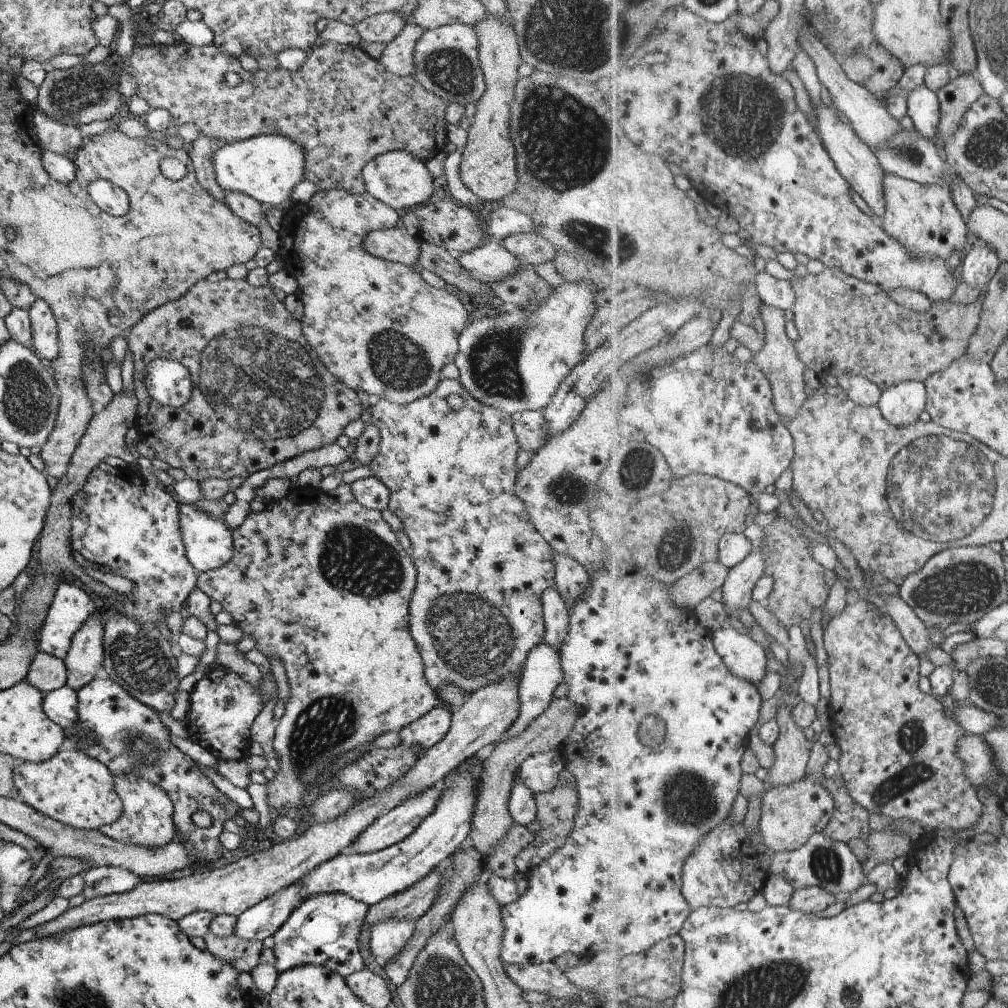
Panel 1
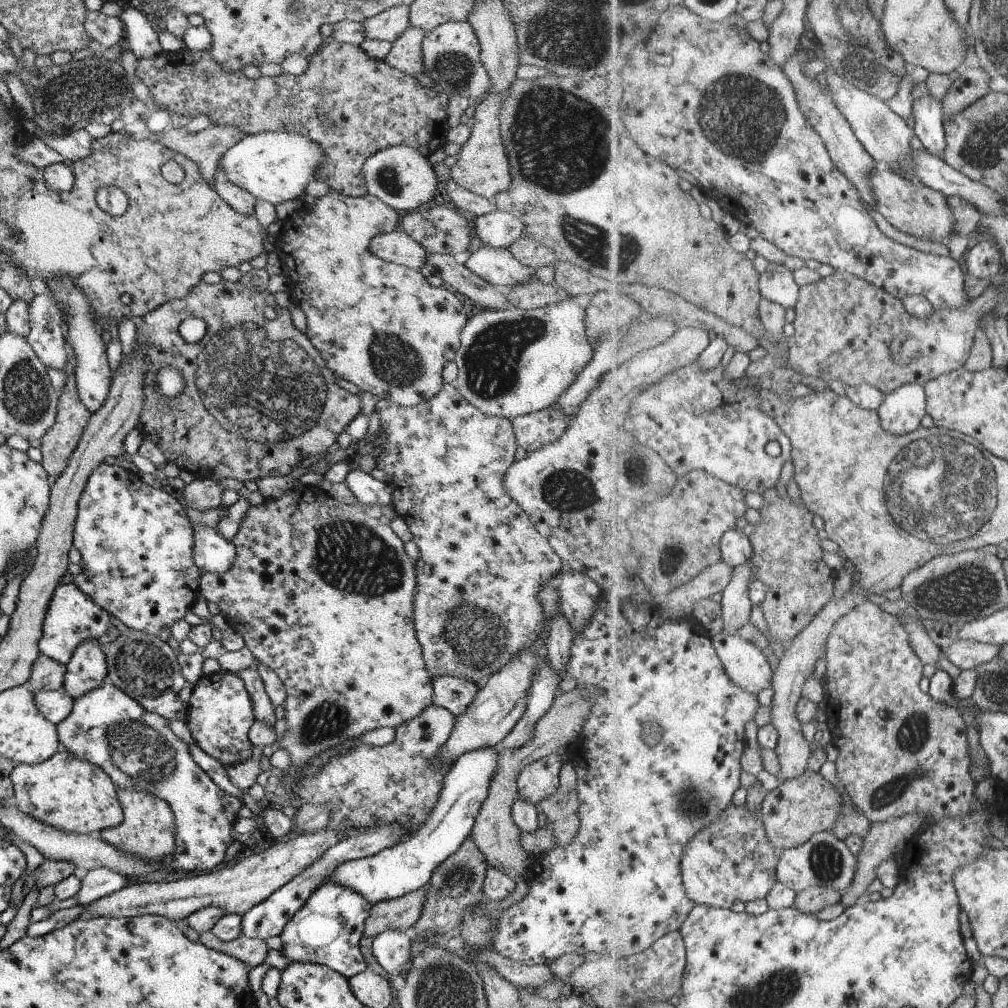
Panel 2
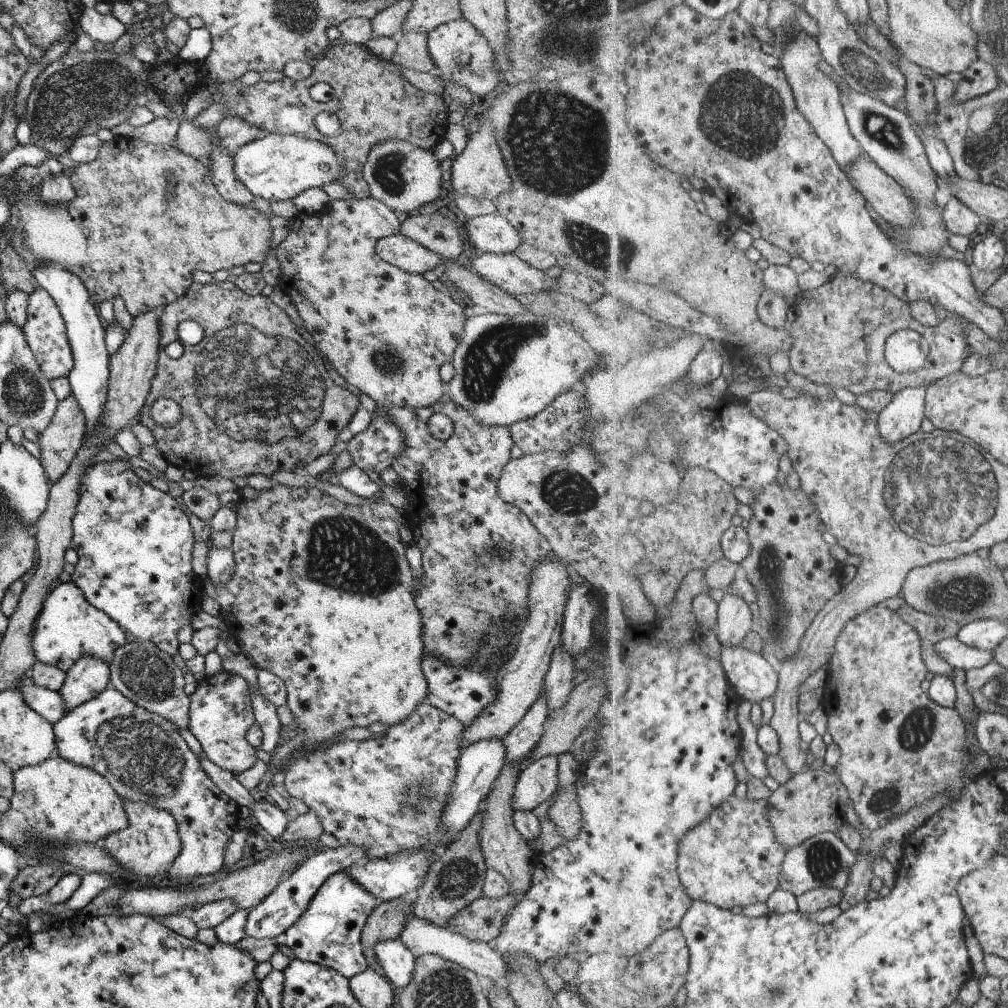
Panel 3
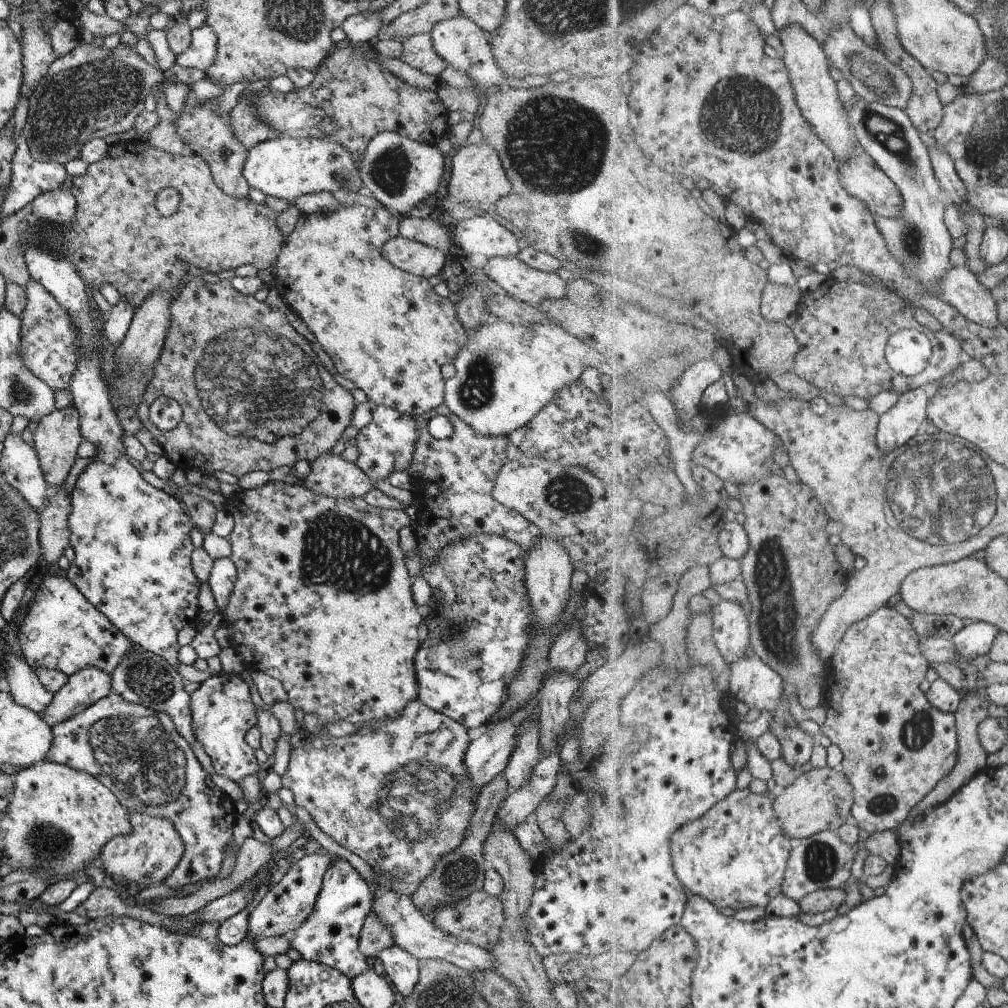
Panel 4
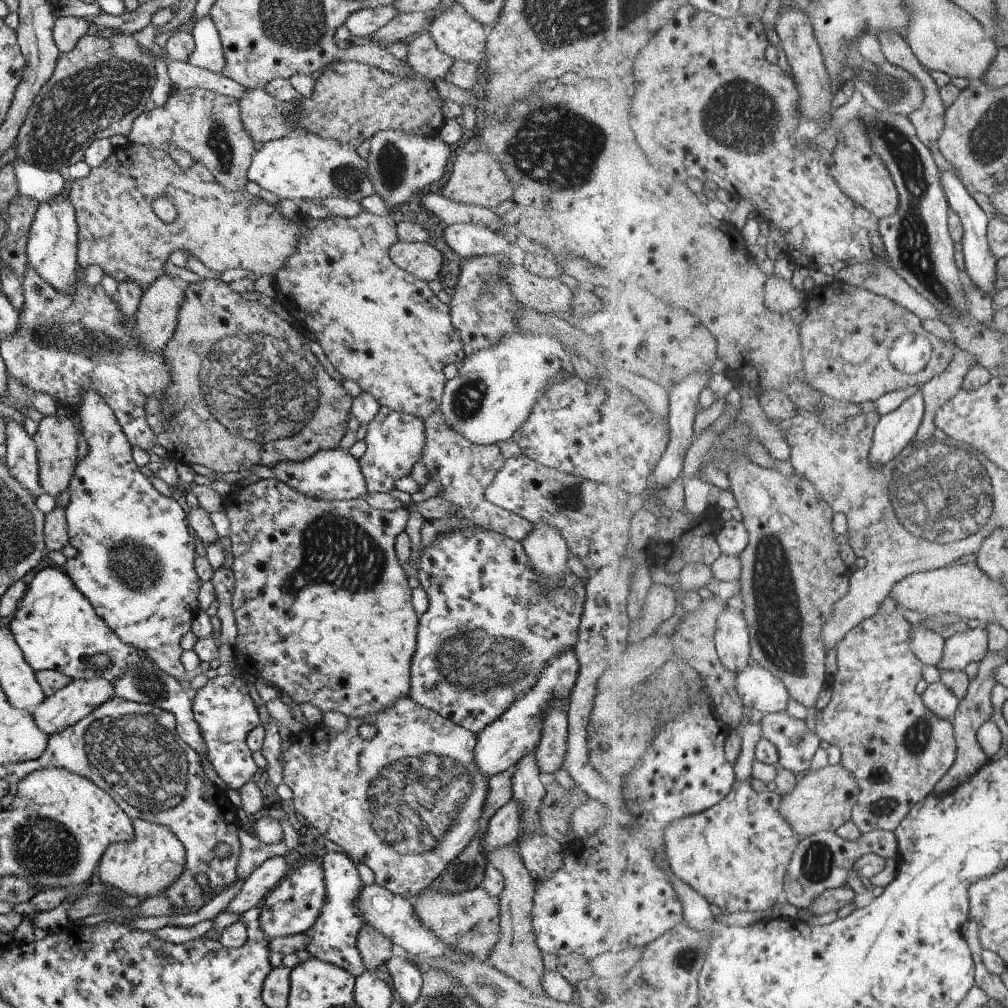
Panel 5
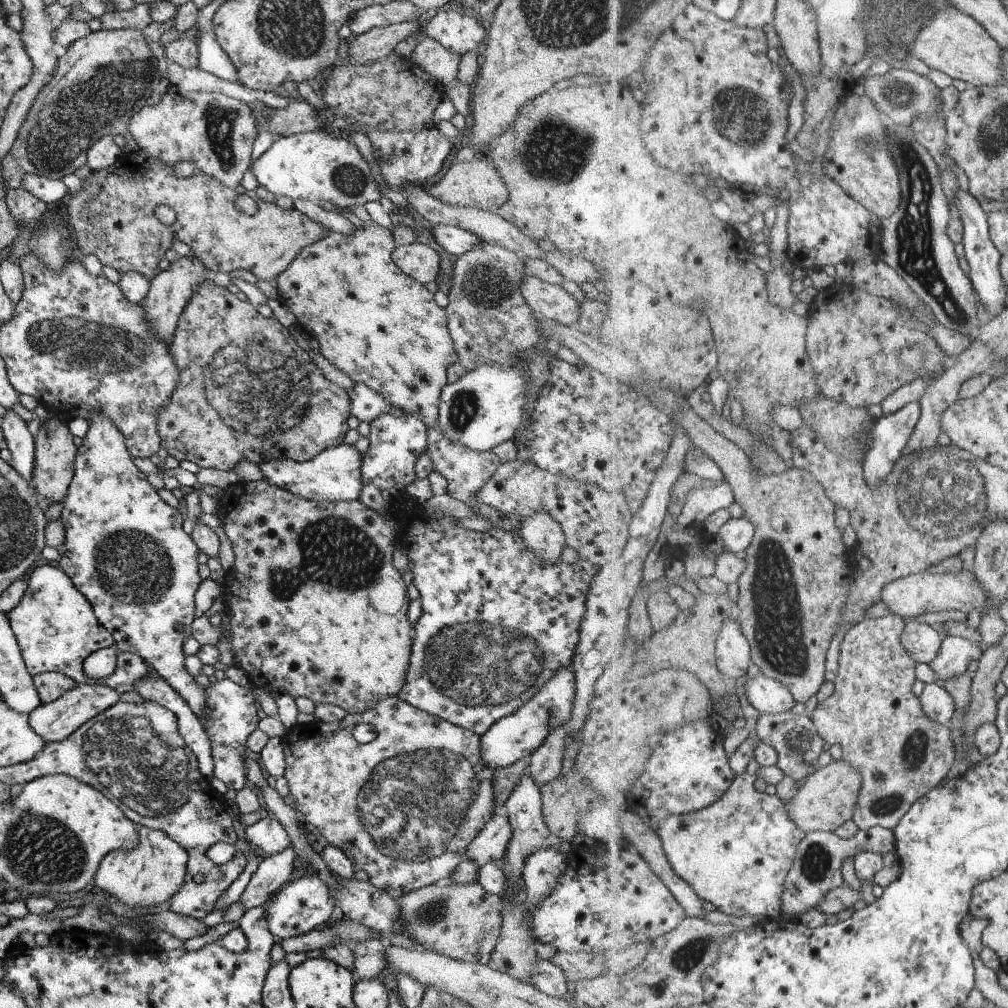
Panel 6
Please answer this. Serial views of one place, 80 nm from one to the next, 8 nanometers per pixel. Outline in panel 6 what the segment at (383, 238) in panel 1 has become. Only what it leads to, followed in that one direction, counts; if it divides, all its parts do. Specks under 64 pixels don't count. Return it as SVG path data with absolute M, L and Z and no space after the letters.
M411 242L409 245L395 247L390 257L405 276L422 285L434 281L439 272L439 256L424 243Z

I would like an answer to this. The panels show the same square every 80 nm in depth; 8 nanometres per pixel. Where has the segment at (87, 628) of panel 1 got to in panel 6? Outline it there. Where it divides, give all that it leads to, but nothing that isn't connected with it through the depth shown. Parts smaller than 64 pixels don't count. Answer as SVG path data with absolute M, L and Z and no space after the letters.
M95 682L93 684L77 685L70 691L66 691L59 698L50 703L37 705L28 712L27 722L31 730L45 743L61 742L67 738L78 726L113 706L118 701L118 695L105 684Z

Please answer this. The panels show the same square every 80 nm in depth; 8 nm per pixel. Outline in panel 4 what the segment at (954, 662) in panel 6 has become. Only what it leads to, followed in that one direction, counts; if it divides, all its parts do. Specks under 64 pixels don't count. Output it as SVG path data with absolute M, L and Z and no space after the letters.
M985 621L973 622L973 624L963 627L952 639L954 650L958 653L961 662L957 662L961 666L964 666L971 659L977 659L981 656L987 656L992 649L993 643L996 641L997 633L999 629L991 623Z

